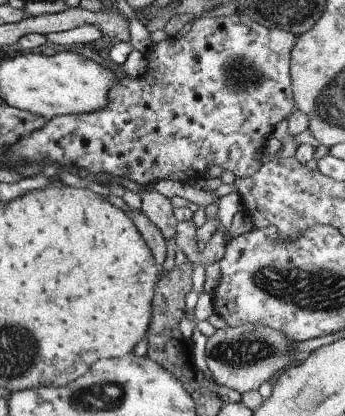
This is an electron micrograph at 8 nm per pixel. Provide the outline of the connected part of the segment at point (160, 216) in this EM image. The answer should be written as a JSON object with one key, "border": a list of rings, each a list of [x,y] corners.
{"border":[[[143,189],[141,197],[141,213],[161,232],[166,242],[176,232],[178,222],[173,217],[170,200],[153,189]]]}

